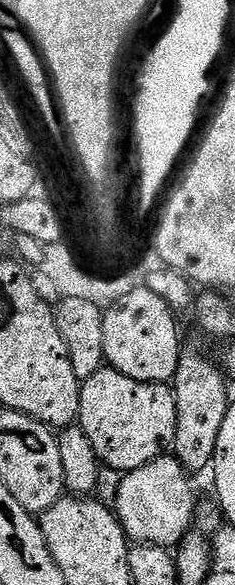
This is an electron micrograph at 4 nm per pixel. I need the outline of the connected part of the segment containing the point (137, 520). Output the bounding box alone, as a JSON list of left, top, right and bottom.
[115,453,197,549]

